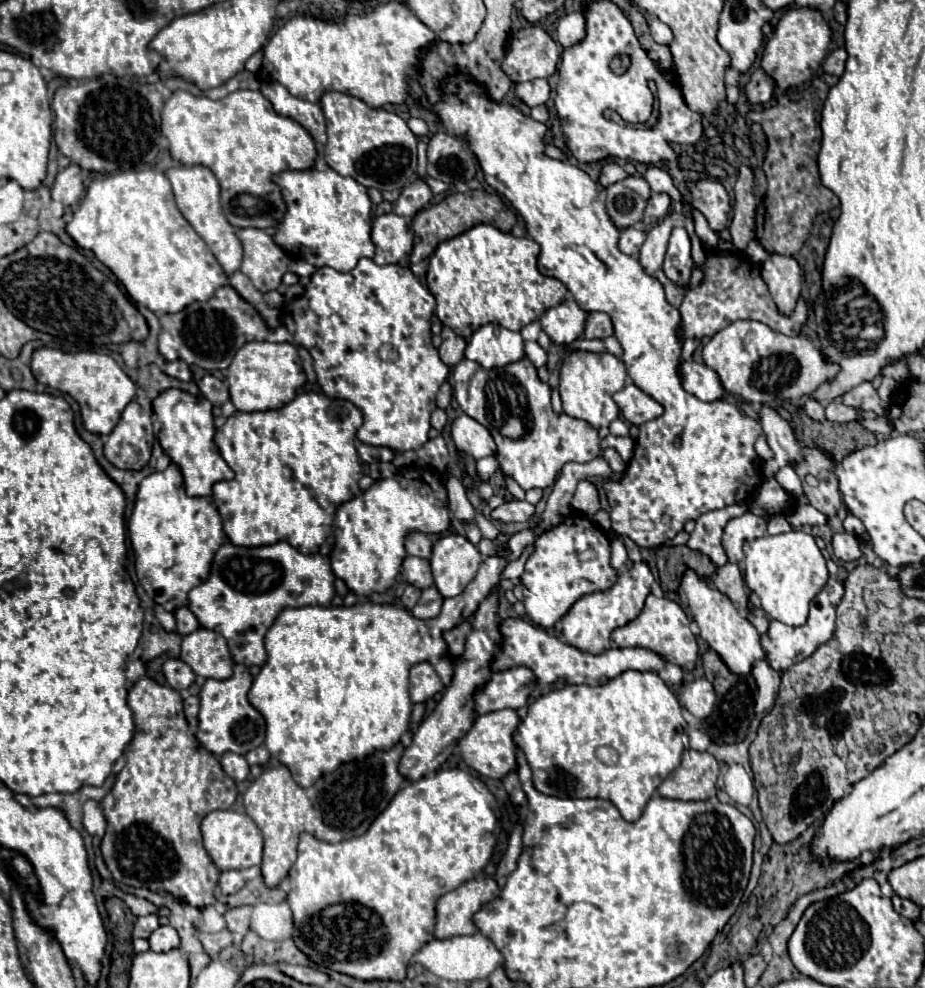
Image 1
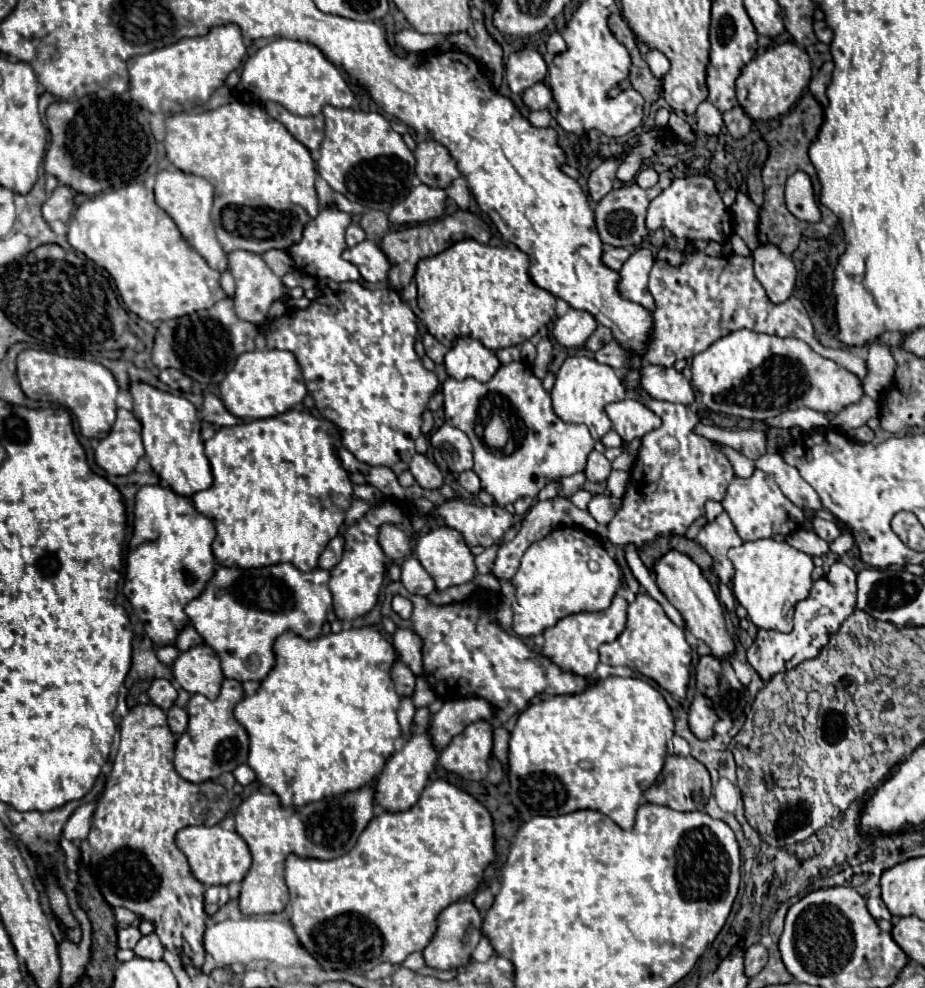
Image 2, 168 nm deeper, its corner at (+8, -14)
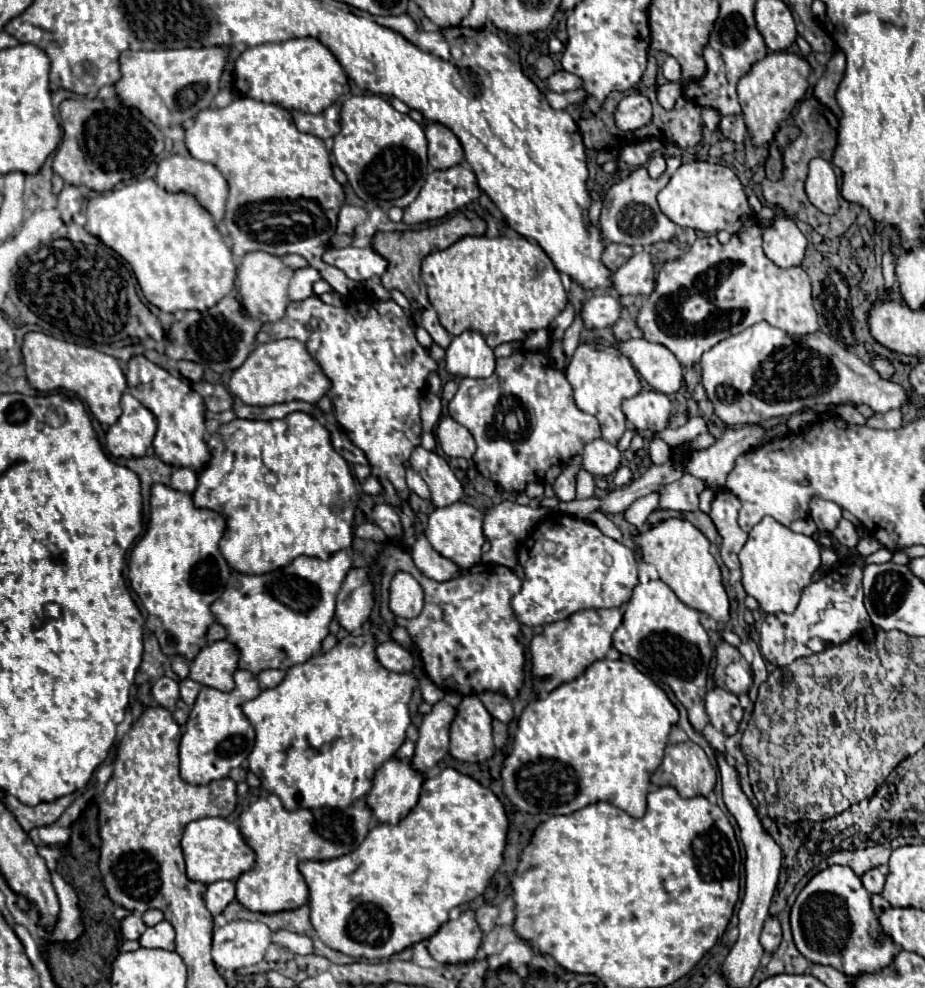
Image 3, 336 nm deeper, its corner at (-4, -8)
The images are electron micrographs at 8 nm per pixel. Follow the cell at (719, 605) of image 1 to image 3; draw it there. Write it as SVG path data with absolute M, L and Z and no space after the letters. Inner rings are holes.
M668 518L668 520L654 524L652 528L644 530L644 532L638 532L636 536L632 536L632 540L636 546L640 546L642 560L656 566L660 580L666 582L670 586L670 590L686 606L706 612L716 622L724 622L724 624L728 622L730 602L728 602L728 594L722 586L720 568L718 568L714 556L710 554L708 538L704 538L704 534L700 530L696 530L696 526L692 526L684 518Z

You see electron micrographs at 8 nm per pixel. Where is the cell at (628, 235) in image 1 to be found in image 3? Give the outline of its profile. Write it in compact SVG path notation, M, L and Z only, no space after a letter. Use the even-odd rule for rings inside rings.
M608 242L606 248L604 248L604 254L602 254L602 262L604 262L604 266L606 266L610 272L614 272L614 270L618 270L630 256L632 256L632 248L630 248L630 246L622 246L622 244L612 244L612 242Z

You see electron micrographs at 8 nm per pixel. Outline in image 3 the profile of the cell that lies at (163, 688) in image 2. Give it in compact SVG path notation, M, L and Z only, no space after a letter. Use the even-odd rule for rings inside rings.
M158 678L158 680L152 684L150 694L152 694L152 698L158 702L158 706L174 712L176 700L178 700L178 696L180 696L178 682L174 682L172 678Z

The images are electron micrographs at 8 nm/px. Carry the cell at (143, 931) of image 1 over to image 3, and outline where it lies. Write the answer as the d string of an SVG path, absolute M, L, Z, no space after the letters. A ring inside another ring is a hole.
M132 912L130 916L126 916L126 918L120 920L120 930L122 930L122 936L126 940L138 940L140 934L146 930L146 924L142 922L140 914Z

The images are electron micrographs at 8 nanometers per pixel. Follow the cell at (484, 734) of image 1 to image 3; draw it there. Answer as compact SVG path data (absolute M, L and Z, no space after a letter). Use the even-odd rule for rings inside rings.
M476 694L462 698L450 724L450 754L462 762L484 762L494 754L492 716Z

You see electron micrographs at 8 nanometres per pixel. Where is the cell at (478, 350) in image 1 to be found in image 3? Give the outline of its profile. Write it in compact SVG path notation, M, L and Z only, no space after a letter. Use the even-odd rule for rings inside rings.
M466 330L452 336L446 348L446 370L452 376L468 378L490 378L496 366L492 348L484 342L480 332Z

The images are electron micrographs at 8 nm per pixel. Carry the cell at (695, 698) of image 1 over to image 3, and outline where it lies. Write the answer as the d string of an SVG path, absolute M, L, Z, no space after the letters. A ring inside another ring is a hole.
M714 688L706 694L706 712L712 726L724 736L736 734L744 716L744 708L740 706L738 696L724 688Z

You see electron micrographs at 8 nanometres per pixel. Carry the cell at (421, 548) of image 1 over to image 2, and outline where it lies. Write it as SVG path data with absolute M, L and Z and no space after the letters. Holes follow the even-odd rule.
M384 524L380 528L380 546L390 562L402 562L412 556L410 538L398 526Z

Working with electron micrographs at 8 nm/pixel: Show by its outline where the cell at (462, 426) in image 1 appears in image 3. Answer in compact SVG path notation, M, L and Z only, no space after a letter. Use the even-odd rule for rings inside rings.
M450 416L442 418L438 428L436 428L436 440L440 444L440 448L444 450L446 456L462 456L466 460L472 460L474 452L476 452L476 442L472 438L472 434L460 426L458 422L454 422Z

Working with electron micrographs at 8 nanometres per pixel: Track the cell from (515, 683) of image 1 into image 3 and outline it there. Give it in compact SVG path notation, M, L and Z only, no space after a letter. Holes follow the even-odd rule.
M444 700L436 702L432 706L432 712L428 712L418 728L418 740L416 750L412 756L412 770L428 776L434 766L446 756L448 752L448 728L454 718L456 710L446 704Z

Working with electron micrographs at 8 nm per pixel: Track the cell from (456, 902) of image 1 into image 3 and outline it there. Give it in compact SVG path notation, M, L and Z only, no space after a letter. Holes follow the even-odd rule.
M468 910L456 920L448 920L428 940L430 956L440 964L470 962L476 958L482 942L482 930L474 920L474 912Z

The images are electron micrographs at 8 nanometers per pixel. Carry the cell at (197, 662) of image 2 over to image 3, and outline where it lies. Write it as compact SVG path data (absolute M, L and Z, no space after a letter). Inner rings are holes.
M228 640L212 642L200 650L200 654L190 662L190 678L200 682L202 686L218 688L218 690L232 690L234 688L234 672L238 668L240 650L232 646Z

